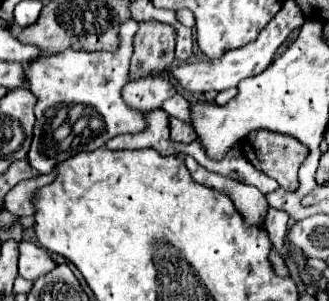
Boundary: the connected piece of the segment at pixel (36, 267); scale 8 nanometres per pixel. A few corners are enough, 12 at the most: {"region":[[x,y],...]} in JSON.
{"region":[[20,243],[18,271],[24,279],[38,279],[56,263],[44,247]]}

